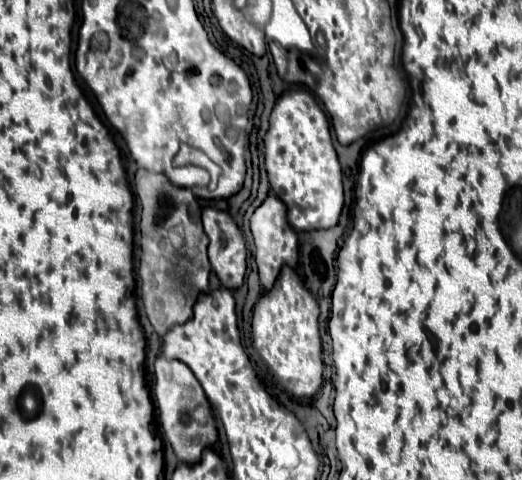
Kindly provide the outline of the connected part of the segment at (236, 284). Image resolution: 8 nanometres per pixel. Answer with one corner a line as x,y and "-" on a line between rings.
217,208
203,210
203,228
209,238
209,262
217,274
221,288
237,290
243,286
247,262
245,262
245,238
239,226
227,212

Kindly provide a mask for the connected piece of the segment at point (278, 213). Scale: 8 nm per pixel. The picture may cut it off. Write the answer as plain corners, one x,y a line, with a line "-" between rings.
269,194
267,200
253,212
251,234
253,234
253,244
255,244
255,262
259,268
259,280
261,280
261,286
269,290
273,282
277,280
283,264
291,268
297,266
297,232
289,226
285,218
285,206
281,206
281,202
273,198
273,194

